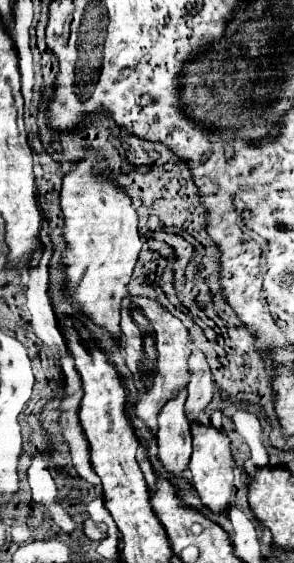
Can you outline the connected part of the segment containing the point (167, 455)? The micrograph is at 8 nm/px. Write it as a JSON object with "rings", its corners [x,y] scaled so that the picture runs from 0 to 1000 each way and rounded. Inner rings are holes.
{"rings":[[[629,698],[588,702],[588,709],[541,734],[541,819],[561,837],[602,851],[629,851],[650,815],[650,762],[629,744]]]}

